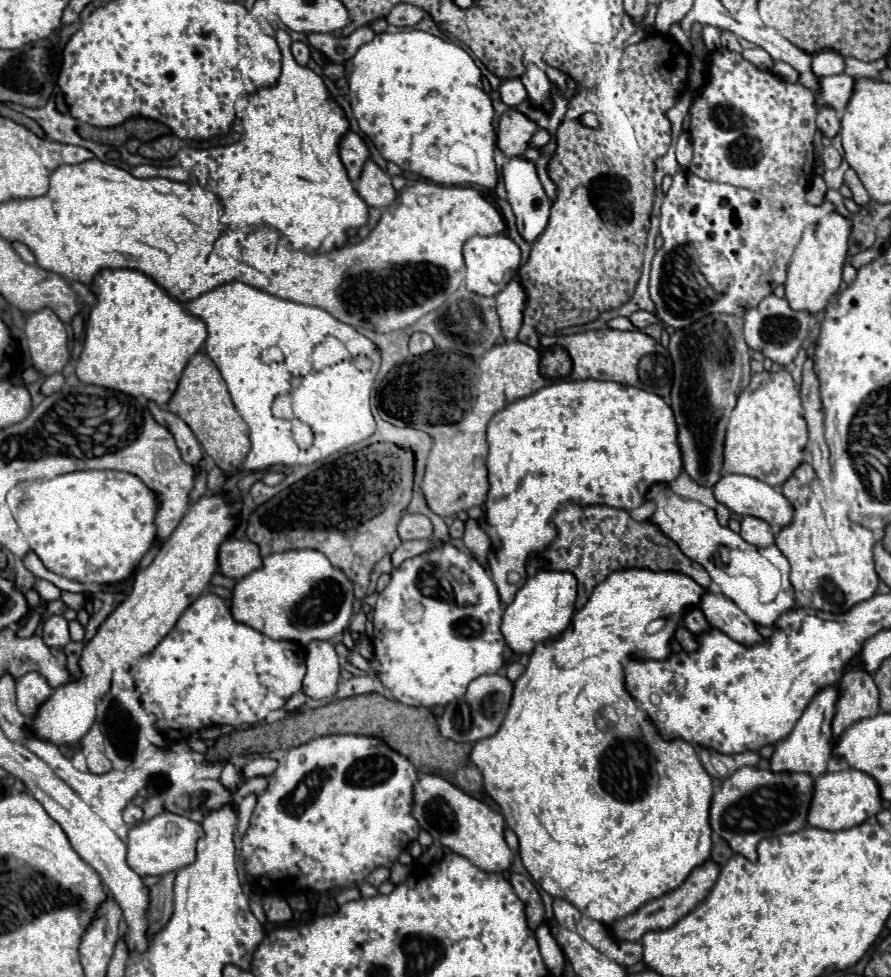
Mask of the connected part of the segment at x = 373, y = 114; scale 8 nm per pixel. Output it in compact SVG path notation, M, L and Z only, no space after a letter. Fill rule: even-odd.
M421 30L381 32L371 42L363 44L353 56L353 70L349 76L349 102L359 128L373 140L381 156L395 162L401 170L411 170L437 184L479 184L493 190L497 184L497 168L493 160L495 150L495 110L491 98L483 90L481 70L473 58L457 44ZM455 142L465 142L475 150L477 170L471 172L459 164L449 162L447 154Z

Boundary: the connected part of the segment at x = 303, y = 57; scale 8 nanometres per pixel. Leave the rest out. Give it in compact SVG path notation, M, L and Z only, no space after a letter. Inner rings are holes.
M293 42L293 56L301 66L307 66L309 62L309 46L305 42Z

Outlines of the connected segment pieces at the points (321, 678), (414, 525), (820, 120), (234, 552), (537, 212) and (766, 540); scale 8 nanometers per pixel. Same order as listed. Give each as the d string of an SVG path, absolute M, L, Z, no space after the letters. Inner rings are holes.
M315 640L307 646L307 674L303 678L303 692L309 698L331 698L339 682L339 658L331 642Z
M409 507L407 513L401 522L399 522L399 536L403 540L421 540L421 538L431 538L433 536L433 524L427 516L420 514L414 514L414 512L409 512ZM413 513L413 514L409 514Z
M821 108L819 114L817 114L817 126L819 130L827 136L827 138L833 138L837 132L839 132L839 116L833 108Z
M229 538L221 544L219 550L219 572L229 578L243 578L249 572L261 568L261 556L259 548L251 540L237 540Z
M511 156L503 166L503 180L507 188L507 200L517 216L519 234L527 242L533 242L545 230L547 220L549 220L549 208L551 208L551 200L545 194L545 188L537 176L537 168L531 160L525 160L523 156Z
M745 516L741 520L741 536L743 536L743 540L747 540L749 544L753 544L757 548L765 548L775 542L773 528L765 520L755 518L755 516Z

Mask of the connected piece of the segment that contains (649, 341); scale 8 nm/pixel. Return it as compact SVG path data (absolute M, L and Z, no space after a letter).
M603 328L603 330L591 330L591 332L579 332L573 336L547 336L543 342L543 348L559 344L565 348L573 360L573 370L571 376L573 380L585 380L585 378L595 378L595 380L613 380L619 384L629 384L641 388L641 380L637 376L637 364L645 354L657 352L659 342L655 342L651 336L647 336L641 330L633 332L621 332L613 328Z

